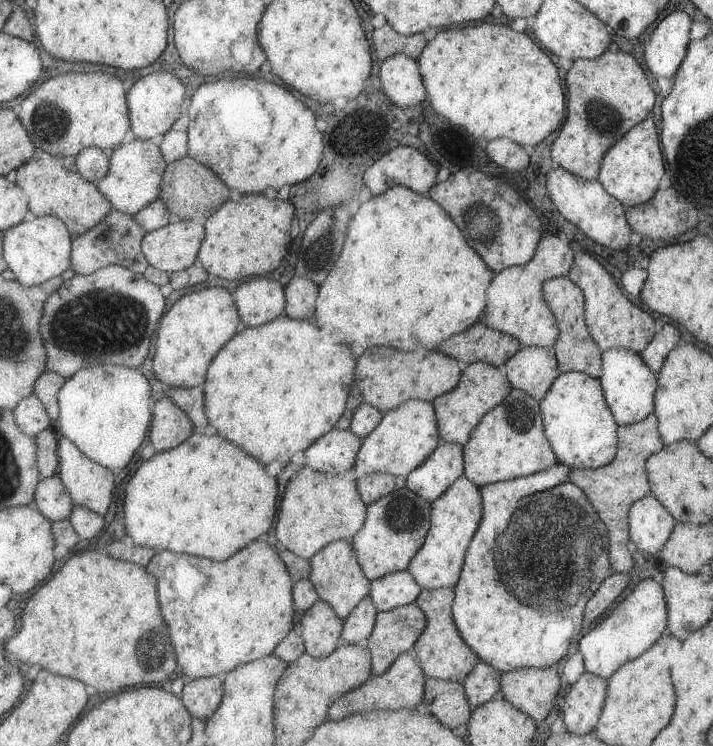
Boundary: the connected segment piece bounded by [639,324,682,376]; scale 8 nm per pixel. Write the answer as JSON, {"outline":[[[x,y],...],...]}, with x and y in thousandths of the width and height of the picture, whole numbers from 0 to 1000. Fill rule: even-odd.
{"outline":[[[931,434],[916,449],[913,458],[899,469],[896,477],[921,504],[937,472],[955,456],[955,449],[947,436]]]}

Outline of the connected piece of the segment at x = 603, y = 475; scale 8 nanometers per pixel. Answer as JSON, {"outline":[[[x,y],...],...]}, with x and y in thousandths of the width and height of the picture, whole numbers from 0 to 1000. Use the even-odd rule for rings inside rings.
{"outline":[[[917,554],[909,555],[895,567],[867,570],[864,574],[865,601],[860,617],[836,629],[799,629],[798,646],[813,654],[820,668],[836,684],[851,706],[853,747],[863,768],[881,768],[888,761],[888,749],[881,732],[881,684],[898,668],[910,662],[912,651],[903,619],[917,606],[931,599],[923,580],[923,566]]]}

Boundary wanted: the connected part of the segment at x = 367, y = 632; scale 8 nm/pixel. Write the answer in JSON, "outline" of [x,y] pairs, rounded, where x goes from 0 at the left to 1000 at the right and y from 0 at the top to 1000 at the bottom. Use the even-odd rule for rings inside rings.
{"outline":[[[520,798],[511,802],[499,818],[482,831],[481,861],[502,865],[515,862],[526,845],[532,820]]]}

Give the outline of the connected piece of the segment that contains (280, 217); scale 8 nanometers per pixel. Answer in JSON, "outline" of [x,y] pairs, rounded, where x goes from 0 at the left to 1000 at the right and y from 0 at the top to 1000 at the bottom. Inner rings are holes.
{"outline":[[[369,260],[342,261],[332,271],[318,269],[286,300],[289,320],[279,347],[296,369],[318,375],[369,370],[388,362],[408,332],[414,276],[408,271],[377,268]]]}

